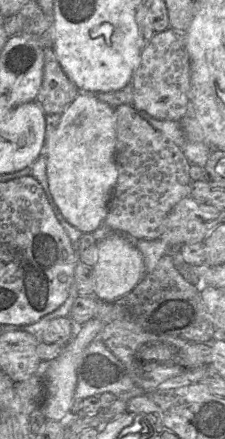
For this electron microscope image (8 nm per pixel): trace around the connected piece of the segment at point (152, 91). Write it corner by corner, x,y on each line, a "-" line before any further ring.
170,28
156,33
143,48
141,63
132,80
133,107
159,120
180,122
190,109
189,91
191,61
186,47
185,34

